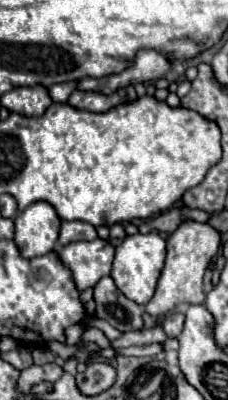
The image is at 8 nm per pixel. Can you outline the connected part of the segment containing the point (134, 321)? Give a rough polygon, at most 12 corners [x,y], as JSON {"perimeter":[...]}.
{"perimeter":[[113,280],[95,284],[95,314],[119,332],[143,330],[143,308]]}

